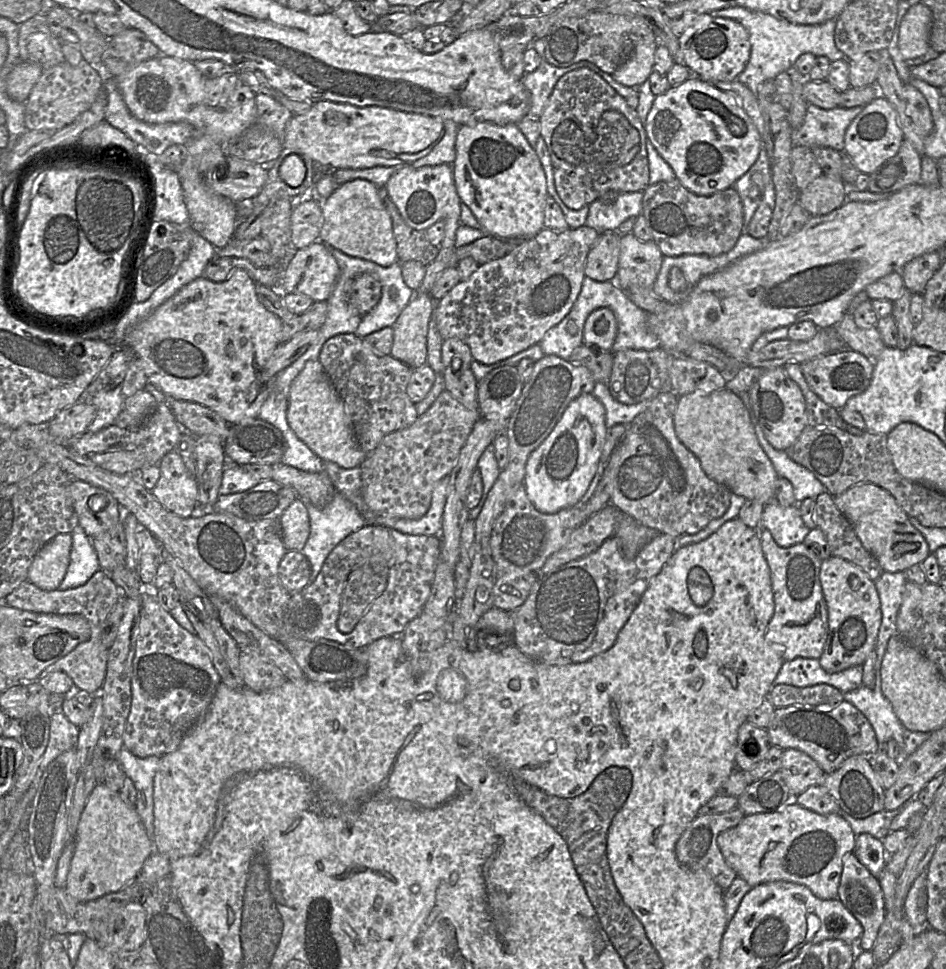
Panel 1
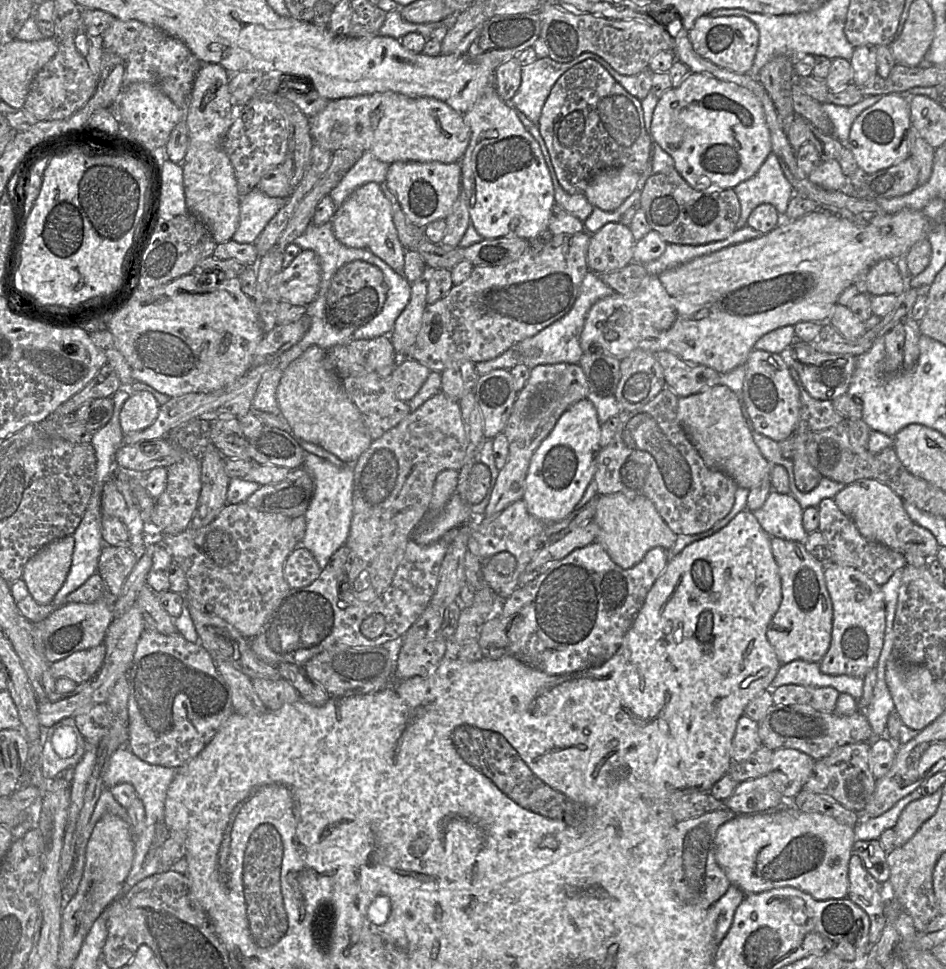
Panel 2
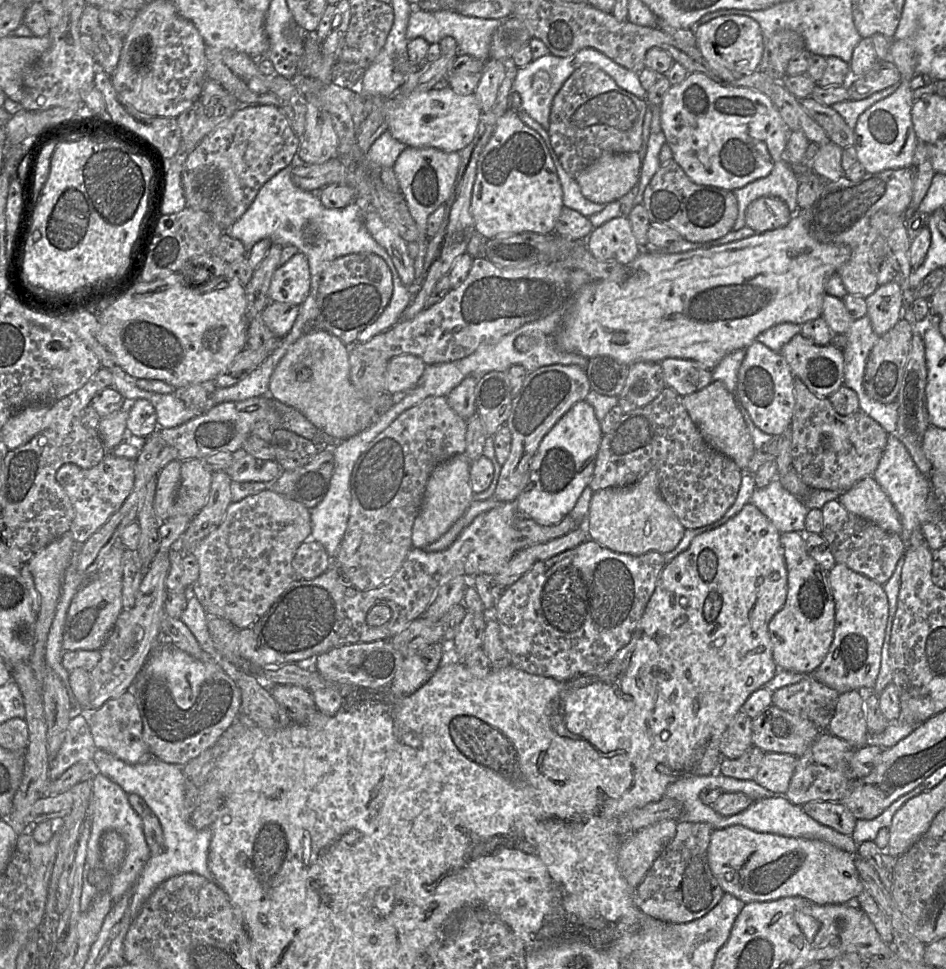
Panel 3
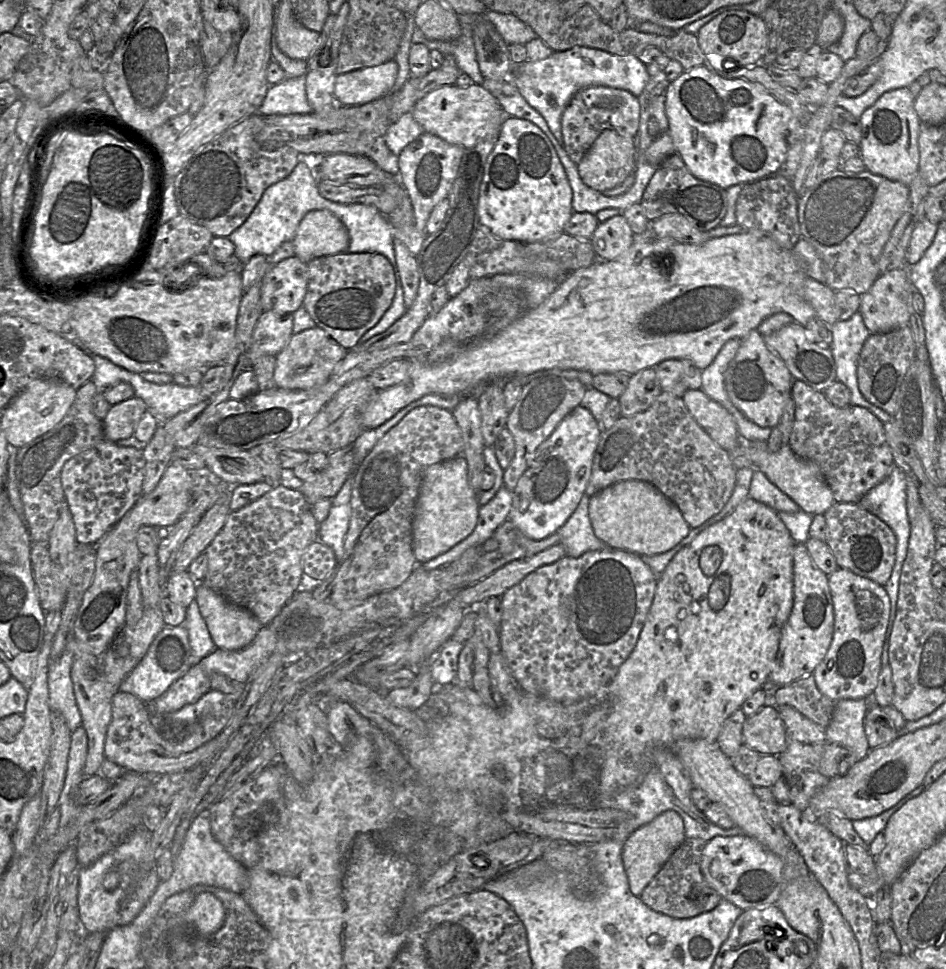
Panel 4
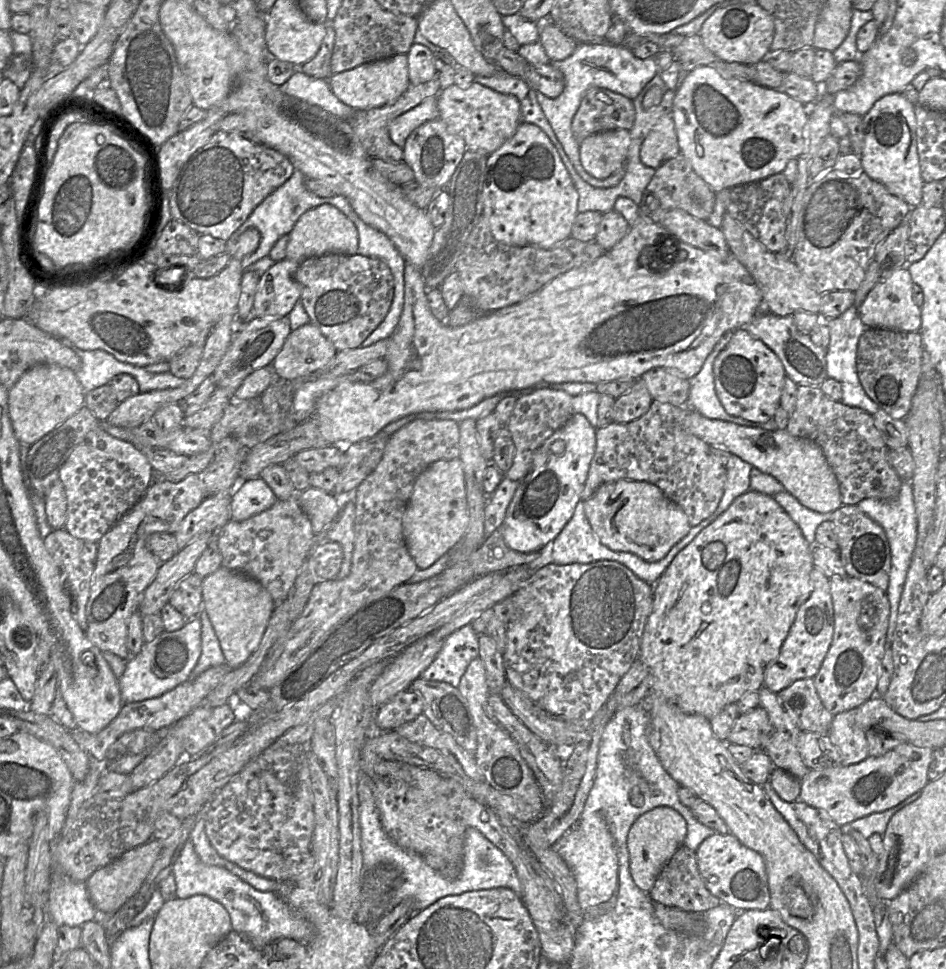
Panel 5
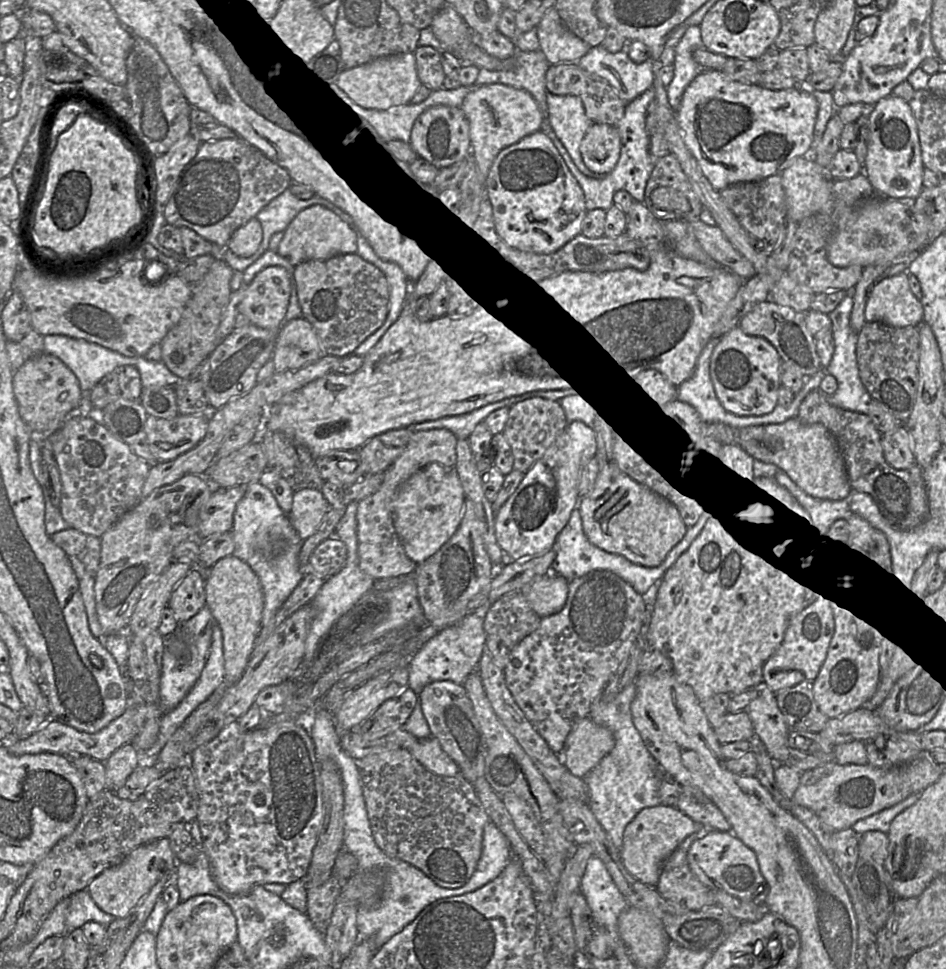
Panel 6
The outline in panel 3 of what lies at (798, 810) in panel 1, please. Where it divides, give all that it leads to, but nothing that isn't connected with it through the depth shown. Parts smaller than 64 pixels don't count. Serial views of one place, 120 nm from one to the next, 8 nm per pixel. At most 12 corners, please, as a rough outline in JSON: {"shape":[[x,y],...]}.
{"shape":[[713,830],[708,861],[744,903],[855,902],[855,856],[819,839]]}

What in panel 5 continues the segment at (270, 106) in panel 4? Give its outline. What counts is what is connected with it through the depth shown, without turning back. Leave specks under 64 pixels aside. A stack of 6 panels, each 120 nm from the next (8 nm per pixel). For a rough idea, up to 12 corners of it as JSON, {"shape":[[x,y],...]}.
{"shape":[[301,67],[280,86],[283,93],[348,121],[355,109],[332,92],[329,80]]}

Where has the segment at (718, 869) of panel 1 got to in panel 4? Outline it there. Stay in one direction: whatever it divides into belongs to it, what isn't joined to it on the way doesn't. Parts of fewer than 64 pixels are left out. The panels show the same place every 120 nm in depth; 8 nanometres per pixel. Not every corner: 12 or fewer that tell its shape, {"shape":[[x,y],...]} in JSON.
{"shape":[[686,838],[641,901],[679,919],[722,897],[701,871],[706,841]]}

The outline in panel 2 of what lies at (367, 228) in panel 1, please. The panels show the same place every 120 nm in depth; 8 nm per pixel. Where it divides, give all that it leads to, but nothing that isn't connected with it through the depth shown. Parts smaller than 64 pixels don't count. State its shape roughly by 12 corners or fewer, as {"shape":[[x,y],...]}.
{"shape":[[369,182],[330,222],[343,245],[372,252],[404,276],[391,204]]}

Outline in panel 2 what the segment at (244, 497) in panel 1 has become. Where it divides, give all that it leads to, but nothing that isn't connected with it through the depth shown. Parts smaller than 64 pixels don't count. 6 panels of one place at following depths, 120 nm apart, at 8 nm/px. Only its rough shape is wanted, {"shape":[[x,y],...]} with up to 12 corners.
{"shape":[[303,467],[260,486],[245,503],[257,511],[304,516],[314,497]]}

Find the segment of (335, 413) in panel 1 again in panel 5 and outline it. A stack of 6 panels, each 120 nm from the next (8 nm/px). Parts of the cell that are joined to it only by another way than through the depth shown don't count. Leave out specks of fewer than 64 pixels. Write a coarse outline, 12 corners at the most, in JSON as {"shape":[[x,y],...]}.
{"shape":[[319,328],[291,331],[273,360],[275,377],[292,381],[336,354]]}

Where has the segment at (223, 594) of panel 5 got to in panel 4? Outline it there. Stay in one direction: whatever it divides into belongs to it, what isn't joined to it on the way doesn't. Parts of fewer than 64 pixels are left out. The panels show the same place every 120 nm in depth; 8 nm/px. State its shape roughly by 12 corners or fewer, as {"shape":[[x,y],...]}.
{"shape":[[202,583],[195,599],[218,648],[241,650],[262,627]]}

